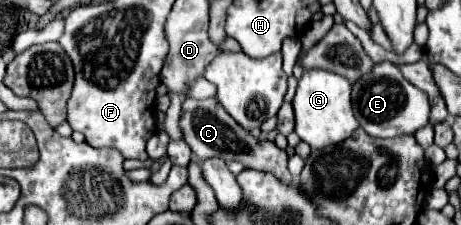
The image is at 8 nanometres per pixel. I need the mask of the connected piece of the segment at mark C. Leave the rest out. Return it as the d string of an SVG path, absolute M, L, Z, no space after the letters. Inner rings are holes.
M187 98L183 102L183 112L181 112L181 130L183 130L185 142L191 146L193 154L197 158L201 158L201 160L207 160L207 158L213 158L213 156L223 158L225 162L237 160L245 168L271 172L271 174L279 176L285 182L291 182L293 180L293 176L287 170L289 154L285 150L277 148L275 142L271 142L271 140L257 140L253 134L249 134L245 128L241 128L225 112L225 108L219 104L217 98L207 98L207 100Z

